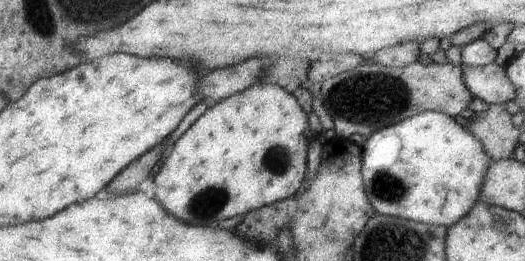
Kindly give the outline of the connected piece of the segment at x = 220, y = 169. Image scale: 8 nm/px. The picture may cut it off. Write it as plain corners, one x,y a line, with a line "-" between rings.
256,80
252,86
249,86
243,91
237,92
228,98
222,99
216,103
210,103
210,106
204,114
186,130
186,132
175,142
170,155
166,158
165,162
161,165
160,171
155,177
156,191
155,199
162,204
172,216
176,216
182,222
188,224
198,224
198,226
208,226
214,222
220,222
226,218
234,218
238,214
246,214
251,210
290,198
294,196
299,188
306,180
306,171
308,170
307,156
308,145
310,141
317,138
308,125
308,115
306,111
300,106
300,103
292,93
288,93
283,86
276,83
264,83
262,80

